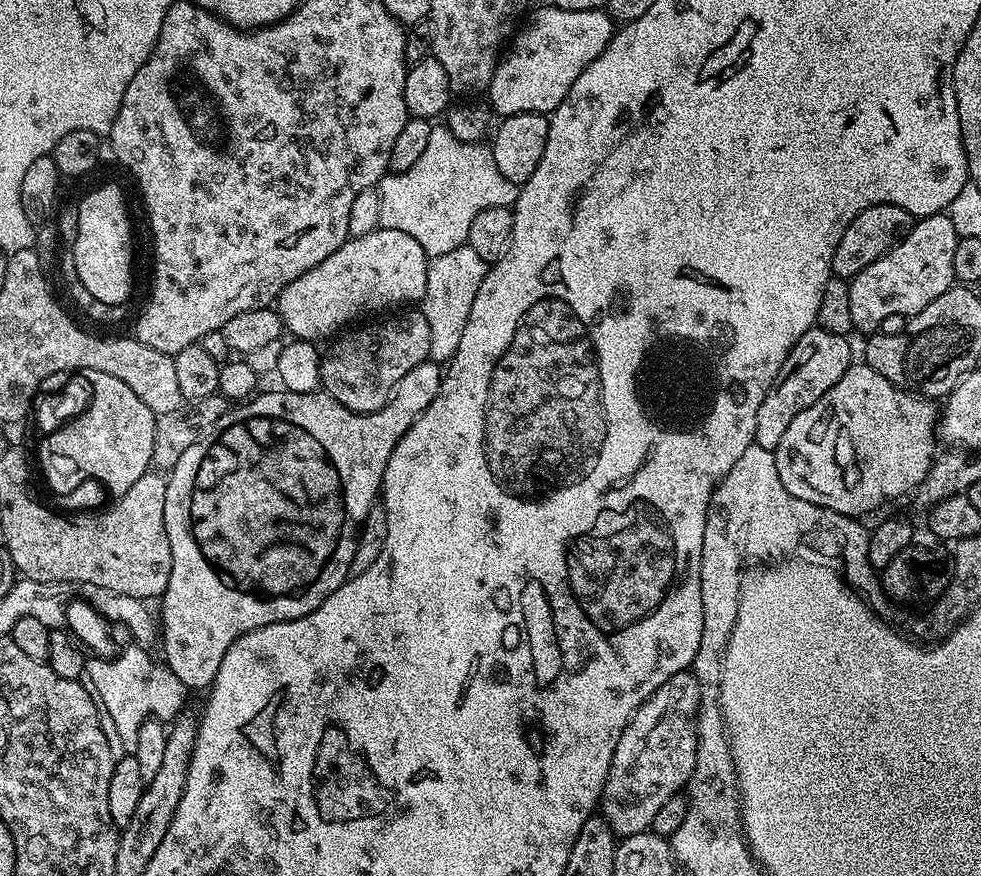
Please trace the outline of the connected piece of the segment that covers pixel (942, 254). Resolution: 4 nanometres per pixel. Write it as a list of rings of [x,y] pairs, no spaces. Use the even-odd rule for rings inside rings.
[[[947,214],[917,219],[885,256],[852,277],[848,289],[853,329],[857,333],[872,334],[891,316],[911,318],[930,306],[930,302],[934,302],[934,298],[941,296],[947,288],[953,287],[957,239],[954,222],[950,222]]]

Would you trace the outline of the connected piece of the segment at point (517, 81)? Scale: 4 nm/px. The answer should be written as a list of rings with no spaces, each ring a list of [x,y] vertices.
[[[545,6],[526,20],[515,29],[506,51],[496,63],[486,93],[486,99],[500,118],[523,112],[551,114],[562,98],[570,94],[570,86],[574,86],[578,74],[606,50],[614,31],[612,17],[598,8],[562,10]]]

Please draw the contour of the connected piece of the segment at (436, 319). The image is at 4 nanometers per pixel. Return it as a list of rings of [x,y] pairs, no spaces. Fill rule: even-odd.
[[[468,243],[429,259],[422,311],[430,325],[431,359],[447,362],[458,350],[458,342],[462,342],[462,334],[466,331],[466,322],[470,322],[470,306],[474,306],[474,298],[478,298],[478,286],[482,286],[489,267],[486,261],[478,258],[478,254],[474,254]]]

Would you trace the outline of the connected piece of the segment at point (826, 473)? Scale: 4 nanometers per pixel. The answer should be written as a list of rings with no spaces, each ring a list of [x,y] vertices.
[[[852,363],[846,374],[814,406],[802,410],[790,422],[786,434],[782,434],[782,442],[778,442],[775,451],[782,486],[794,498],[802,498],[802,502],[814,502],[838,514],[857,518],[864,518],[867,512],[882,507],[895,496],[904,496],[907,492],[909,495],[926,478],[937,451],[938,408],[932,404],[935,403],[931,399],[894,386],[868,364]]]

